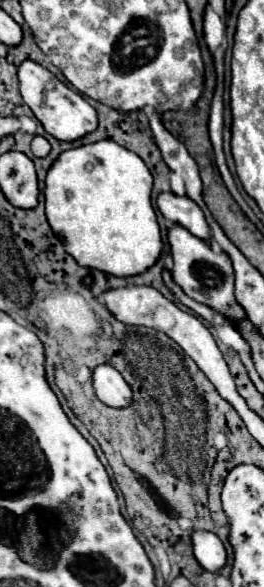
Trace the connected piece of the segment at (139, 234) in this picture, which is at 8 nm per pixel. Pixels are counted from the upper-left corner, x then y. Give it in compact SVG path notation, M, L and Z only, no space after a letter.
M101 140L101 142L95 142L95 144L87 144L87 146L79 146L79 148L65 150L65 152L61 152L59 158L51 164L51 168L49 168L49 172L47 172L47 178L45 178L45 214L47 214L47 220L49 220L51 230L61 238L63 248L67 250L69 256L75 258L75 262L77 262L79 266L93 268L93 270L101 270L101 272L111 274L111 276L137 276L137 274L143 274L147 268L151 268L151 266L159 260L161 250L163 250L161 230L159 230L159 224L157 224L155 210L153 210L153 206L151 206L151 188L153 188L151 172L149 172L149 168L145 166L145 162L143 162L135 152L119 146L119 144L113 142L113 140Z

